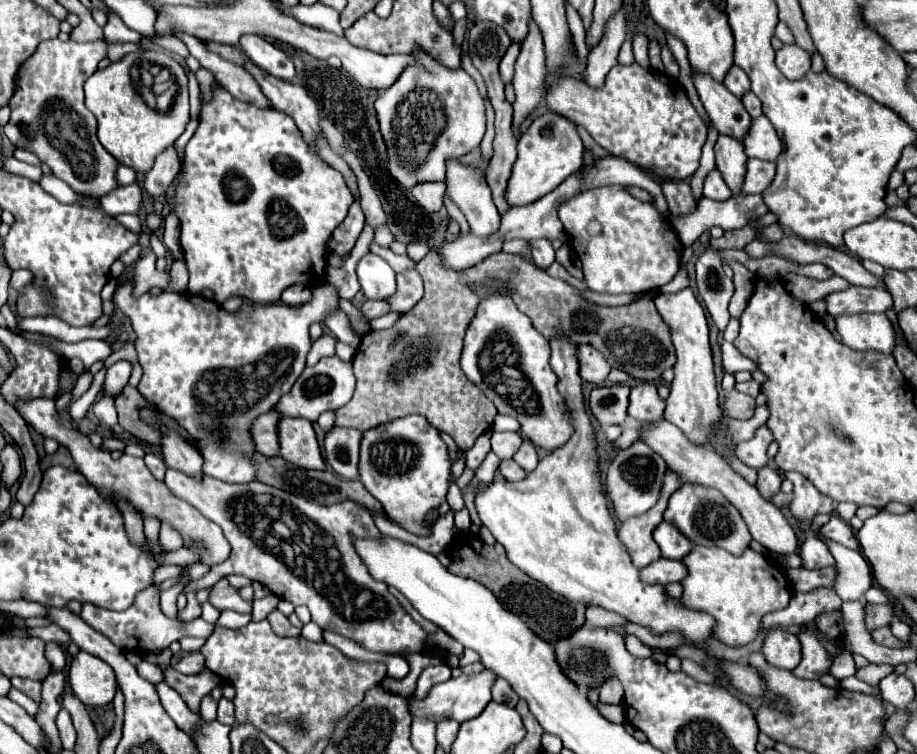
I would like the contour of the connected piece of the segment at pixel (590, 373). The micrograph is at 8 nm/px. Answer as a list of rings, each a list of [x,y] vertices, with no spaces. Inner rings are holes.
[[[578,346],[578,364],[580,378],[590,384],[602,384],[610,372],[610,364],[592,346]]]

